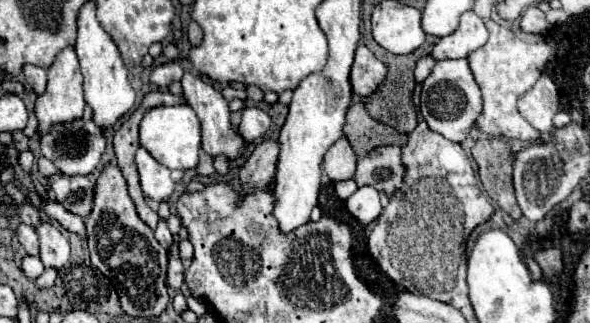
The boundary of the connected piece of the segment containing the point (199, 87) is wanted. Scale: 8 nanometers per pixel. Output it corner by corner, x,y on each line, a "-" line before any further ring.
189,71
184,73
183,79
181,79
181,87
183,87
183,95
185,95
187,105
197,113
197,117
201,121
201,145
203,145
203,149
211,157
227,155
231,161
241,157
245,151
245,141
239,133
233,131
231,121
229,121
231,111
229,111
227,101
221,97
221,93
211,83
205,83
201,77
195,77

